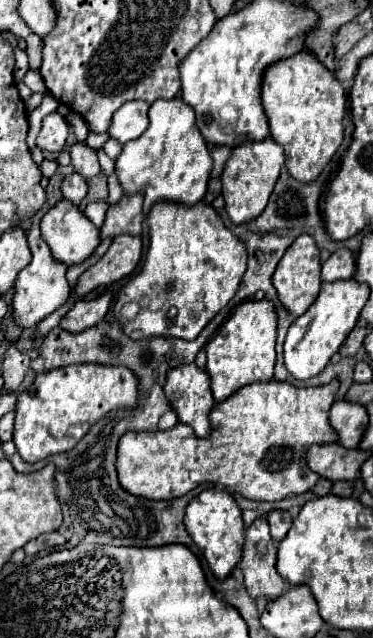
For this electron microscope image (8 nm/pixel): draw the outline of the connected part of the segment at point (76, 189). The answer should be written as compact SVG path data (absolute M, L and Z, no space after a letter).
M71 174L69 178L63 180L61 192L63 192L63 198L79 206L79 202L87 196L87 180L83 180L79 174Z

